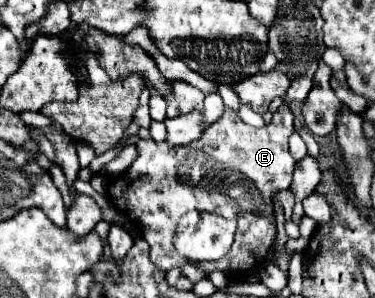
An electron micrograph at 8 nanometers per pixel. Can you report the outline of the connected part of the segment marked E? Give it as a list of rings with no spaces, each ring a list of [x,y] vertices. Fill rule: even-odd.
[[[281,104],[273,114],[273,120],[263,128],[245,124],[235,110],[227,108],[217,122],[205,128],[199,140],[187,146],[169,146],[167,140],[139,140],[137,158],[121,176],[111,180],[107,188],[109,198],[119,212],[139,226],[139,230],[143,226],[141,232],[151,246],[151,262],[155,262],[157,268],[169,270],[179,264],[190,263],[187,262],[190,259],[197,263],[199,270],[205,272],[227,272],[229,268],[229,272],[249,272],[255,268],[255,260],[259,262],[267,256],[267,250],[275,238],[271,196],[275,190],[289,188],[297,164],[287,146],[291,134],[293,112],[287,104]],[[203,160],[221,160],[221,168],[209,168],[209,162]],[[189,212],[209,212],[237,220],[235,242],[227,256],[187,256],[175,250],[173,238],[177,226]]]

